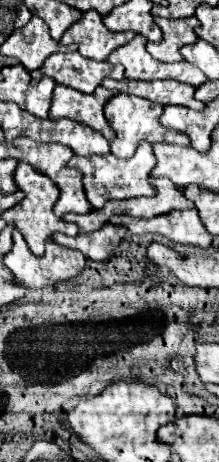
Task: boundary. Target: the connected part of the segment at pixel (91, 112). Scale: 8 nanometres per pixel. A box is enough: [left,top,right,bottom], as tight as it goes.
[50,84,114,140]

